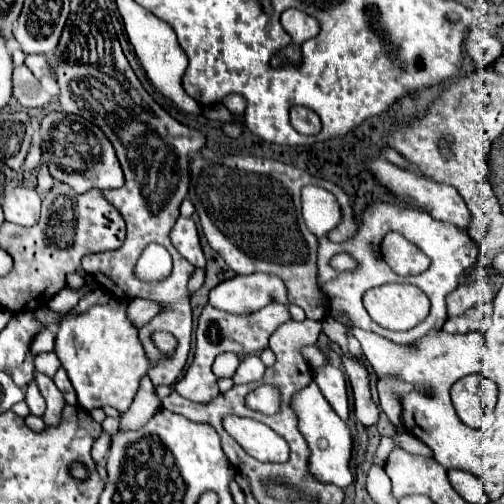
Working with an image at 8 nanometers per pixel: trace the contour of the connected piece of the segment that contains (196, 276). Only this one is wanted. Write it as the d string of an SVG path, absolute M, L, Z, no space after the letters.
M196 268L196 269L197 270L193 272L188 282L188 290L190 296L192 296L192 294L203 285L205 279L205 270L201 270L203 268Z

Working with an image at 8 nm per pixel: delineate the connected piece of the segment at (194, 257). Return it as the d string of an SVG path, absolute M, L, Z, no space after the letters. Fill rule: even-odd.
M178 218L172 232L170 240L184 258L195 267L205 267L206 258L204 256L198 230L192 218Z

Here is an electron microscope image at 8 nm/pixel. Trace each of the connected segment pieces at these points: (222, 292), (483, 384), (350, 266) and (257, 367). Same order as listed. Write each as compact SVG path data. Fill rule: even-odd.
M268 274L234 276L210 290L208 304L230 314L250 314L270 302L288 304L282 284L280 278Z
M470 374L452 384L452 403L459 418L470 428L486 430L494 422L494 406L498 396L496 382Z
M340 252L340 254L336 254L336 258L330 260L330 266L334 266L334 270L338 270L338 272L344 272L344 270L346 272L354 272L358 262L356 262L356 258L352 254Z
M252 354L252 356L244 356L244 360L240 362L238 370L234 372L234 382L236 384L246 384L246 382L254 382L264 374L264 364L262 360Z

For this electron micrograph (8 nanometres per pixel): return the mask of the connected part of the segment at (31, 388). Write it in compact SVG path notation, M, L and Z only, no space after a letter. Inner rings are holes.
M30 382L30 384L28 384L26 404L30 406L30 412L32 412L32 414L36 414L36 416L42 416L42 414L44 414L46 402L44 402L44 398L42 398L42 394L40 394L40 390L38 390L38 386L36 386L36 382Z

